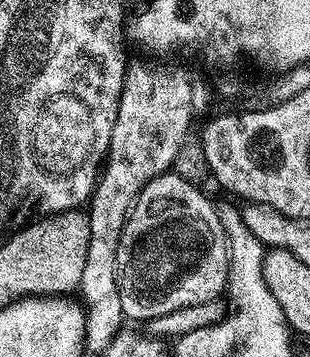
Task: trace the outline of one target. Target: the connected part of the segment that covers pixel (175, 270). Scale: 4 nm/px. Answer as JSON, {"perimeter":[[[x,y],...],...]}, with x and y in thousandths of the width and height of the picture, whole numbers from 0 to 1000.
{"perimeter":[[[548,479],[519,487],[516,496],[487,501],[461,524],[461,535],[442,549],[442,563],[416,602],[403,613],[403,633],[384,669],[384,703],[377,706],[377,801],[384,804],[384,849],[390,874],[406,891],[429,899],[458,899],[477,905],[503,894],[513,882],[552,882],[552,871],[577,871],[577,860],[629,860],[629,849],[668,849],[697,843],[729,818],[739,793],[739,672],[726,664],[719,625],[706,625],[700,599],[700,574],[674,566],[616,510],[597,496],[581,496],[571,479]]]}

